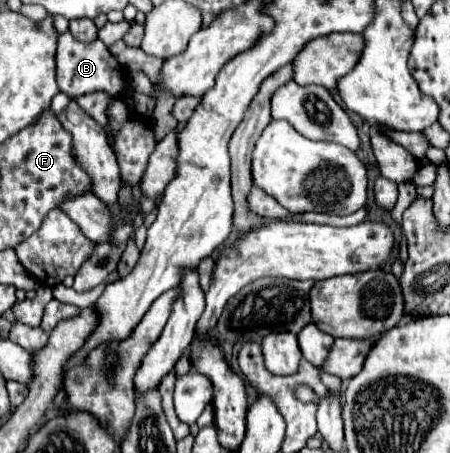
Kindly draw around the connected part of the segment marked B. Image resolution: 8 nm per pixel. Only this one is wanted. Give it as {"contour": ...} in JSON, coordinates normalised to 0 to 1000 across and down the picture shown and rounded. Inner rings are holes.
{"contour":[[[156,68],[129,82],[129,121],[124,121],[124,179],[133,201],[151,214],[178,214],[209,201],[236,201],[244,219],[262,214],[276,201],[276,157],[244,121],[240,104],[213,86],[204,95],[182,95],[160,82]]]}

